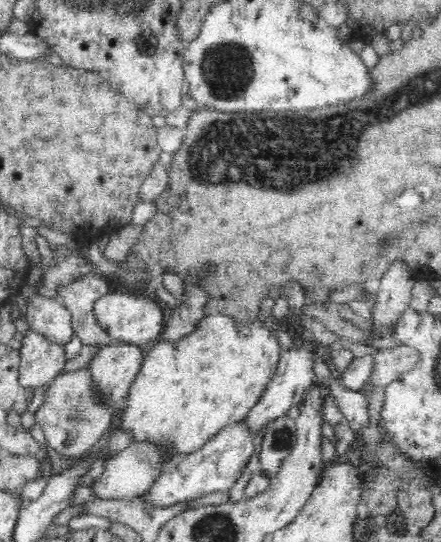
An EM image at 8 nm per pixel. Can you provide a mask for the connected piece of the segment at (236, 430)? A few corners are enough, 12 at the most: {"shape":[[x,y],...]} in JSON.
{"shape":[[248,421],[180,456],[144,497],[158,505],[232,488],[256,454]]}

